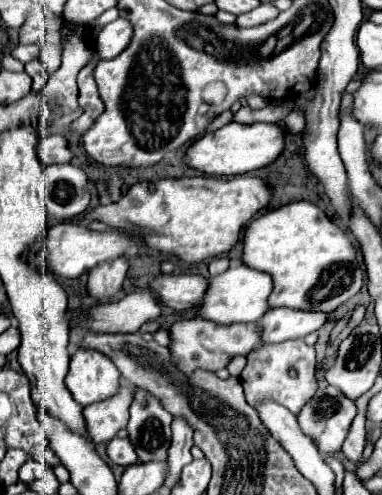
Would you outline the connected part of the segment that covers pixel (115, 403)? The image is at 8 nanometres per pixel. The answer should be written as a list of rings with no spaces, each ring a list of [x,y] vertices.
[[[120,382],[120,392],[116,396],[110,396],[108,400],[100,400],[96,404],[90,404],[84,408],[84,418],[86,418],[86,428],[90,438],[100,444],[100,442],[110,442],[118,430],[126,428],[128,424],[128,406],[132,402],[132,388],[128,382]]]

